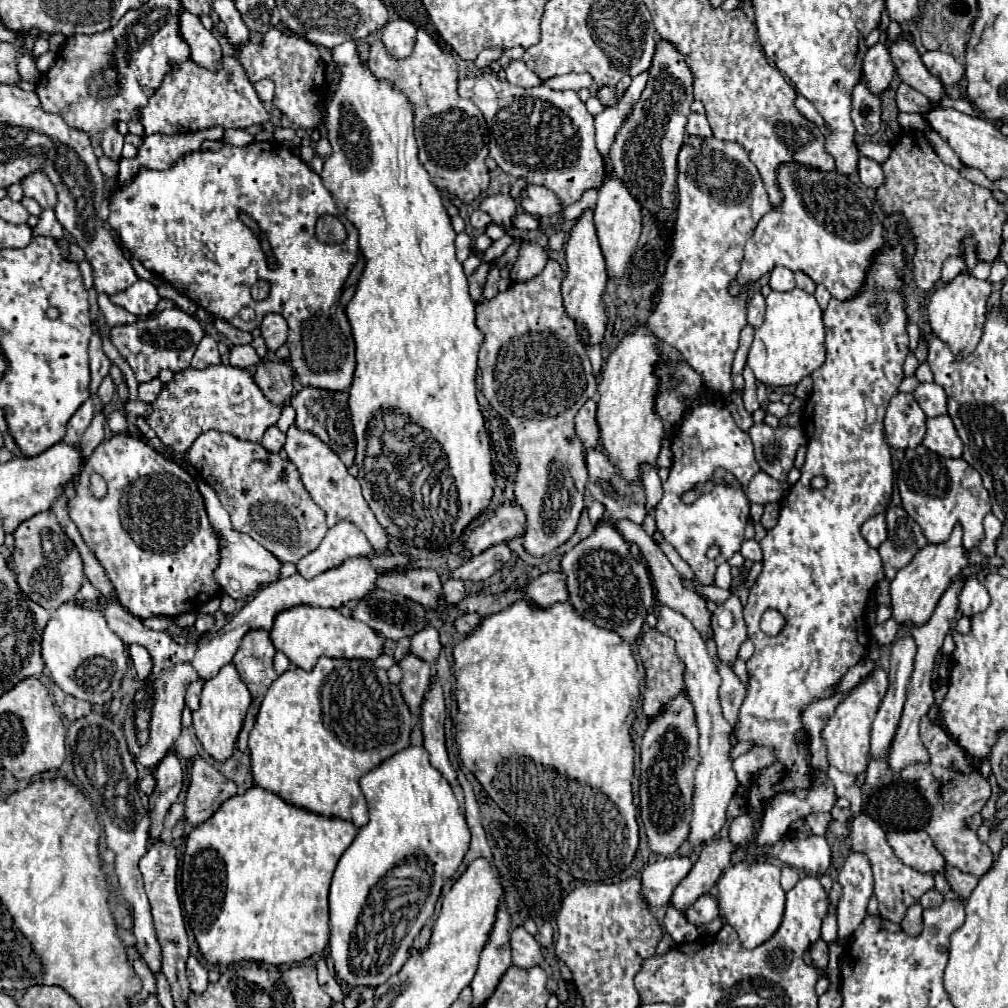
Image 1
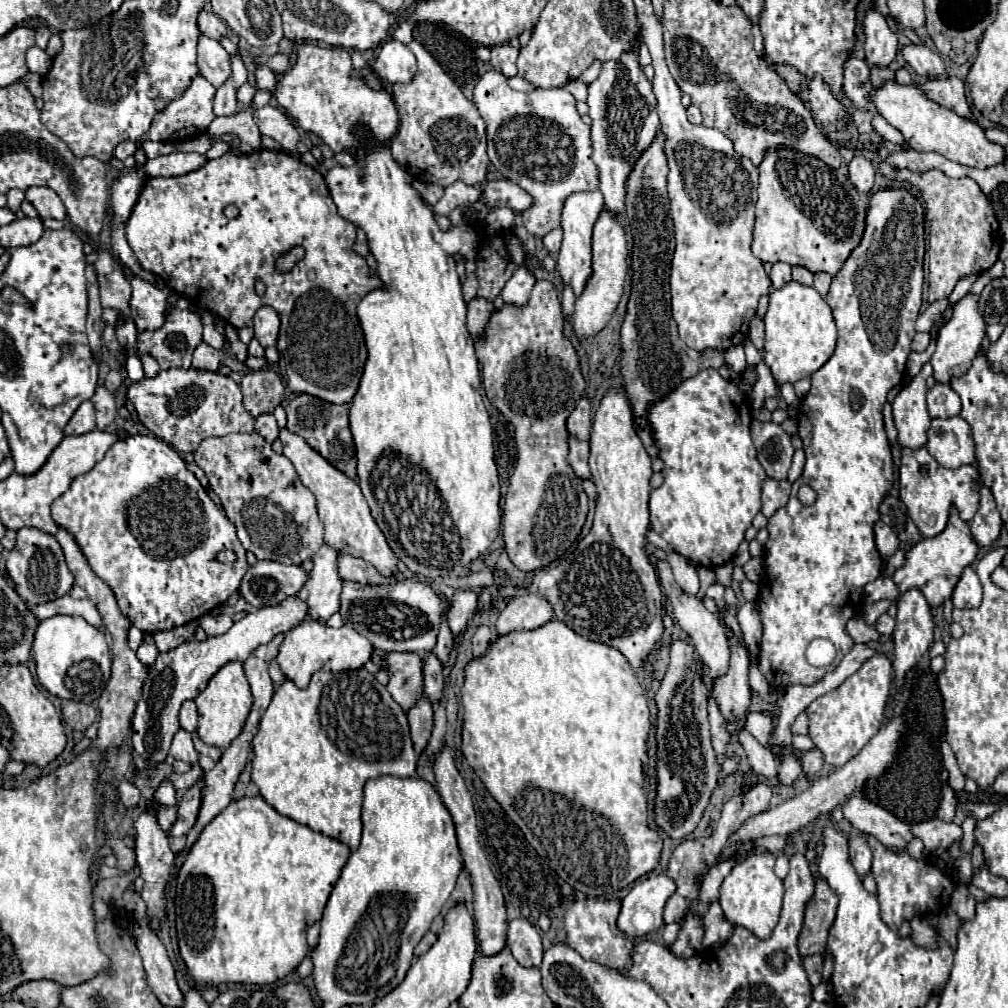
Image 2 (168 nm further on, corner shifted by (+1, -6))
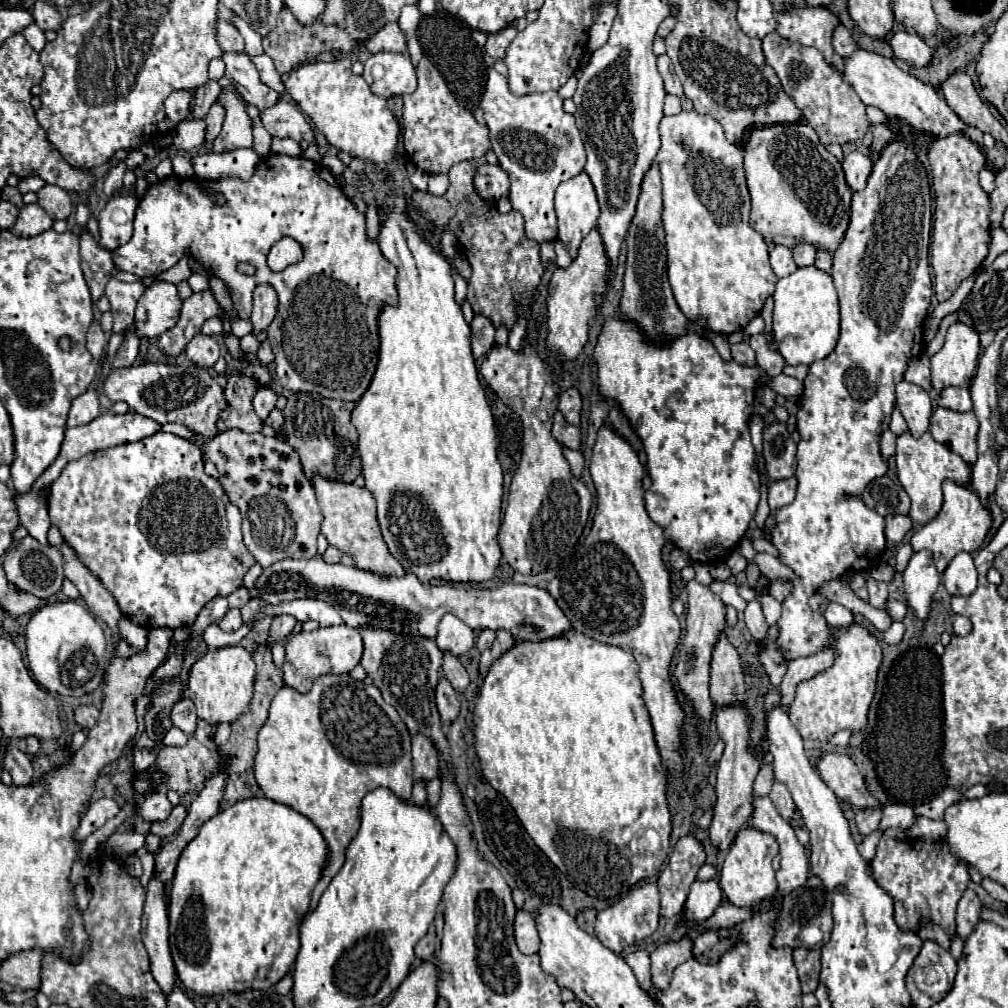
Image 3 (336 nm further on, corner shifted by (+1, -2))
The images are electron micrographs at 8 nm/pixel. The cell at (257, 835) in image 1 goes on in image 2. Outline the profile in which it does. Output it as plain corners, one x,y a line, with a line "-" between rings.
261,796
233,800
203,828
177,876
177,938
191,978
207,984
271,984
291,974
309,954
307,930
321,920
347,858
347,844
281,816

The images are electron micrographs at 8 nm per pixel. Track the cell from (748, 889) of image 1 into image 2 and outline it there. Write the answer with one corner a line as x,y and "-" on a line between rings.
759,850
741,864
737,864
719,888
719,902
725,912
725,918
733,926
747,928
749,932
753,932
753,936
761,940
769,938
769,934
777,926
783,902
783,882
775,876
773,868
775,868
773,854

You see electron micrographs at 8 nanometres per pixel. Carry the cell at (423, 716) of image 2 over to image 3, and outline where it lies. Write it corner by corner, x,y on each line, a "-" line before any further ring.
421,734
413,736
413,778
431,782
439,776
439,758
437,750
429,738
421,738

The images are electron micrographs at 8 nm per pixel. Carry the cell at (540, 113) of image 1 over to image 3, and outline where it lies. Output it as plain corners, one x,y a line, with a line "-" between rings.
493,68
487,72
481,110
491,136
491,148
499,158
499,166
509,176
509,200
525,220
525,236
535,242
557,238
557,216
553,196
559,182
573,178
585,166
585,148
575,126
575,118
563,112
563,100
557,92
541,92
529,96
513,96
505,76

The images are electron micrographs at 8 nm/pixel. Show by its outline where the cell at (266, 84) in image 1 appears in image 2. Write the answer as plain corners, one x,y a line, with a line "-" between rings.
259,64
257,72
255,72
255,78
257,78
257,88
259,90
267,90
267,92
275,92
277,90
277,78
269,70
269,66

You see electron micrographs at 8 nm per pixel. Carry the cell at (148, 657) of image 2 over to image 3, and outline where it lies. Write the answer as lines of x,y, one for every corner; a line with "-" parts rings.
125,616
119,620
119,636
123,640
127,640
137,650
143,650
145,648
147,630
141,628
141,626
137,626
137,624
133,624
133,622
129,622
129,618
125,618

